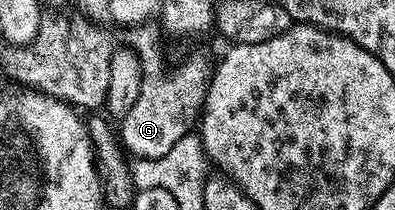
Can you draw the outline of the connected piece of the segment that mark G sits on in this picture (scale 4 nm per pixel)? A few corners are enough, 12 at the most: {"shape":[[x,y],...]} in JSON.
{"shape":[[142,42],[146,83],[122,118],[134,158],[172,152],[210,87],[212,62],[190,54],[161,70]]}

